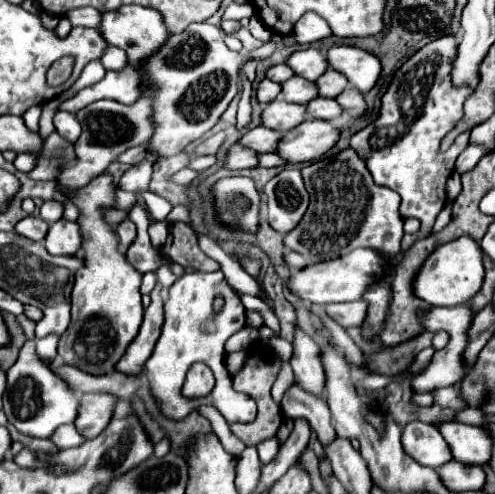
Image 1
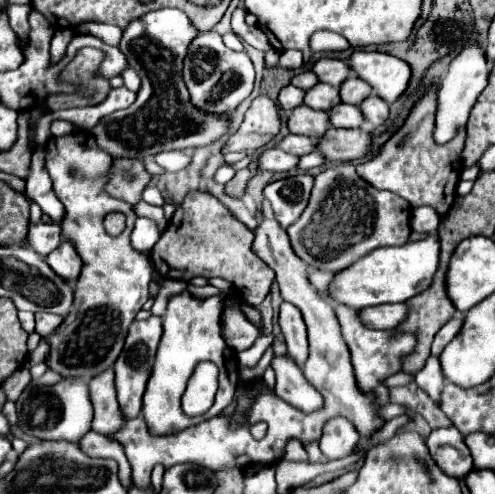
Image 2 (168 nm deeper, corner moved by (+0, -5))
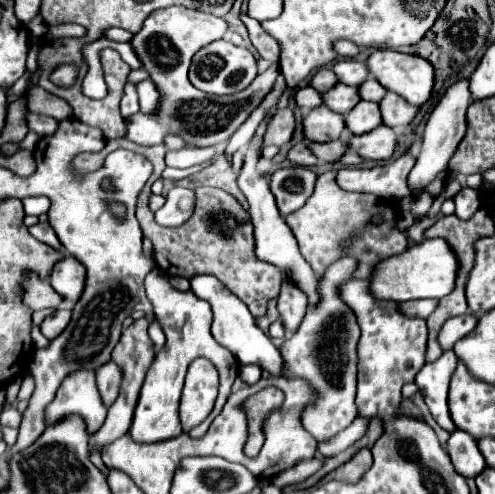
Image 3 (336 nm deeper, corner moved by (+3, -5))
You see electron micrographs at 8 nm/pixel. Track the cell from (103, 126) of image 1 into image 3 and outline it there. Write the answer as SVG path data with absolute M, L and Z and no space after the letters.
M171 6L149 14L143 28L131 38L131 44L143 64L143 70L147 70L149 78L157 84L157 90L161 92L161 104L157 112L153 112L153 116L137 112L127 120L127 140L139 146L157 146L165 144L165 136L173 132L177 136L181 134L181 138L189 146L219 146L231 138L231 134L247 120L247 116L259 106L263 96L273 88L279 66L271 64L253 80L251 86L245 88L245 92L239 94L209 96L197 90L187 78L191 58L205 44L219 40L225 30L227 22L223 18L183 6Z

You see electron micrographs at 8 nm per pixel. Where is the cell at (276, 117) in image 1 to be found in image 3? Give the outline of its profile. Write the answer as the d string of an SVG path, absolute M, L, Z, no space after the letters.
M317 106L303 116L303 134L311 142L337 140L343 128L345 128L343 116L329 110L327 106Z

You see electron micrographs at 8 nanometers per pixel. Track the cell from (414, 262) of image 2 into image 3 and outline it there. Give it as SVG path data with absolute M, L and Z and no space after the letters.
M425 238L409 246L405 252L377 262L371 272L369 292L373 292L377 300L393 300L393 302L405 302L415 298L443 298L455 286L457 268L459 268L457 258L443 238L433 240Z

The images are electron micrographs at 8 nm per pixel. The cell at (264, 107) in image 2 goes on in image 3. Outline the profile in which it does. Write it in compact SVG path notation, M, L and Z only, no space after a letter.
M277 108L273 112L273 120L269 120L269 128L265 132L263 146L283 146L291 140L291 134L295 130L295 118L289 108Z

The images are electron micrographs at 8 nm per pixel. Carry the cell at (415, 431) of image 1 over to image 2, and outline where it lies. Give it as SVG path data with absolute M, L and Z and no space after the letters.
M440 428L428 436L428 448L432 448L432 458L444 472L456 478L464 478L472 472L472 456L464 442L464 436L456 428Z

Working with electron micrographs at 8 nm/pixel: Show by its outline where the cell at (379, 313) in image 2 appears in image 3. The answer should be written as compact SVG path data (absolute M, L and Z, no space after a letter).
M407 300L397 304L397 310L403 316L413 316L413 318L427 318L437 306L437 300Z

